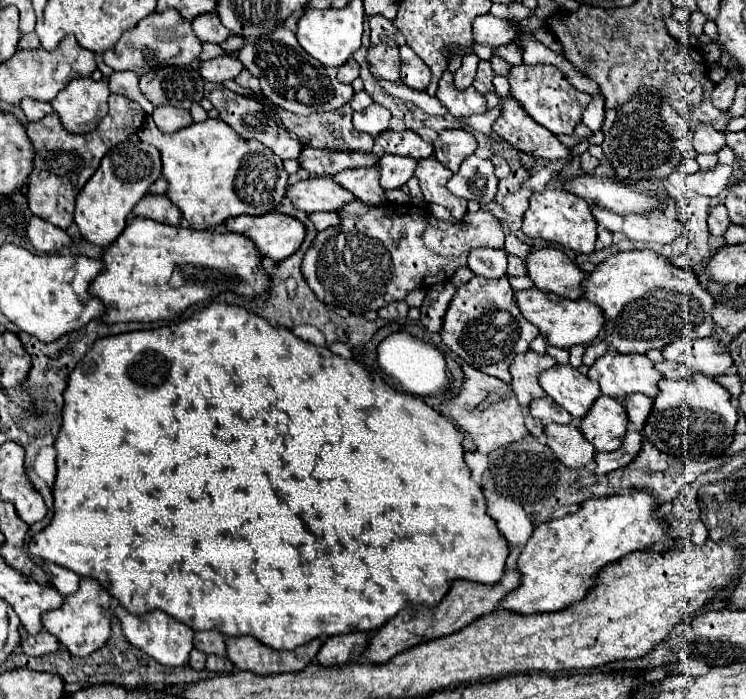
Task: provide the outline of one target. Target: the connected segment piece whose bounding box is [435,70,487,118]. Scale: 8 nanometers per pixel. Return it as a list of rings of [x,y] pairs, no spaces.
[[[449,70],[443,72],[443,78],[439,80],[439,88],[435,96],[447,108],[447,112],[455,118],[469,118],[473,114],[487,112],[485,96],[479,94],[475,88],[467,88],[463,92],[455,90]]]

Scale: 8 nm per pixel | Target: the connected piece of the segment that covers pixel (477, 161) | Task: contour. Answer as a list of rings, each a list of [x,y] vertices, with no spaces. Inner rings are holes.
[[[471,154],[459,168],[457,174],[447,182],[449,192],[465,200],[477,200],[487,204],[497,194],[497,178],[493,174],[493,162],[489,158],[479,158]]]

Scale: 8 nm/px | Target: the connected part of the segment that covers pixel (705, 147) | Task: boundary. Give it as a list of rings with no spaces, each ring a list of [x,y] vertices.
[[[701,122],[695,126],[693,142],[697,154],[715,154],[725,146],[725,134],[717,132],[709,122]]]

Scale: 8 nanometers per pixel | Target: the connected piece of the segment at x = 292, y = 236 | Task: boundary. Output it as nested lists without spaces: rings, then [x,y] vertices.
[[[269,212],[265,216],[237,216],[237,218],[231,218],[229,224],[231,224],[231,232],[247,236],[259,248],[261,256],[271,258],[275,262],[291,256],[305,238],[305,226],[299,220],[277,212]]]

